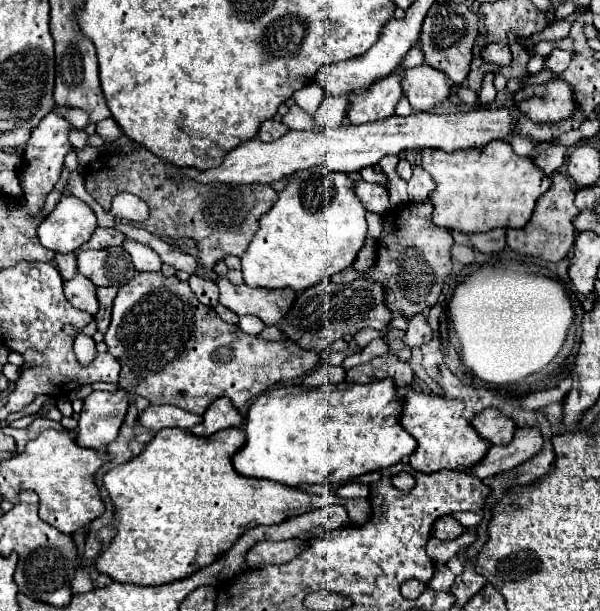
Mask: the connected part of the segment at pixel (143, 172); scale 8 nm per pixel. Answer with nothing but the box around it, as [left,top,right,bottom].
[84,150,278,268]

